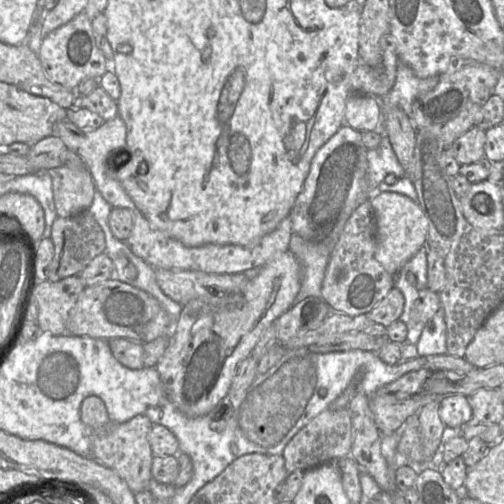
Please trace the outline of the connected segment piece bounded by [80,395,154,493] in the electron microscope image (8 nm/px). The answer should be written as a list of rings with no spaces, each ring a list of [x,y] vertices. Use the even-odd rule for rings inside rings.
[[[97,396],[86,397],[80,406],[81,421],[90,429],[91,457],[103,466],[115,471],[134,492],[148,489],[152,479],[153,452],[148,433],[153,423],[140,414],[130,420],[114,424],[110,421],[104,402]]]

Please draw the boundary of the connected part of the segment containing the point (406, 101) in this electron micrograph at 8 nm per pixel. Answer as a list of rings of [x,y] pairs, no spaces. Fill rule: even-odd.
[[[398,61],[396,79],[392,89],[383,98],[378,98],[381,105],[397,106],[408,117],[411,114],[413,102],[423,93],[431,91],[439,82],[440,75],[419,78],[414,71],[401,61]]]

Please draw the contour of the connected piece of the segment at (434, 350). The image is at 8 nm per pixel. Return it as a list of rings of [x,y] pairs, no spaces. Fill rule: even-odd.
[[[442,306],[424,325],[421,336],[416,344],[419,356],[447,354],[447,328],[445,312]]]

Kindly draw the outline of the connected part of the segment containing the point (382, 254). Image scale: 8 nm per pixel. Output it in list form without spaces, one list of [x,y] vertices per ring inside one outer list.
[[[376,192],[371,198],[376,223],[375,259],[392,276],[426,244],[428,220],[417,202],[394,192]]]

